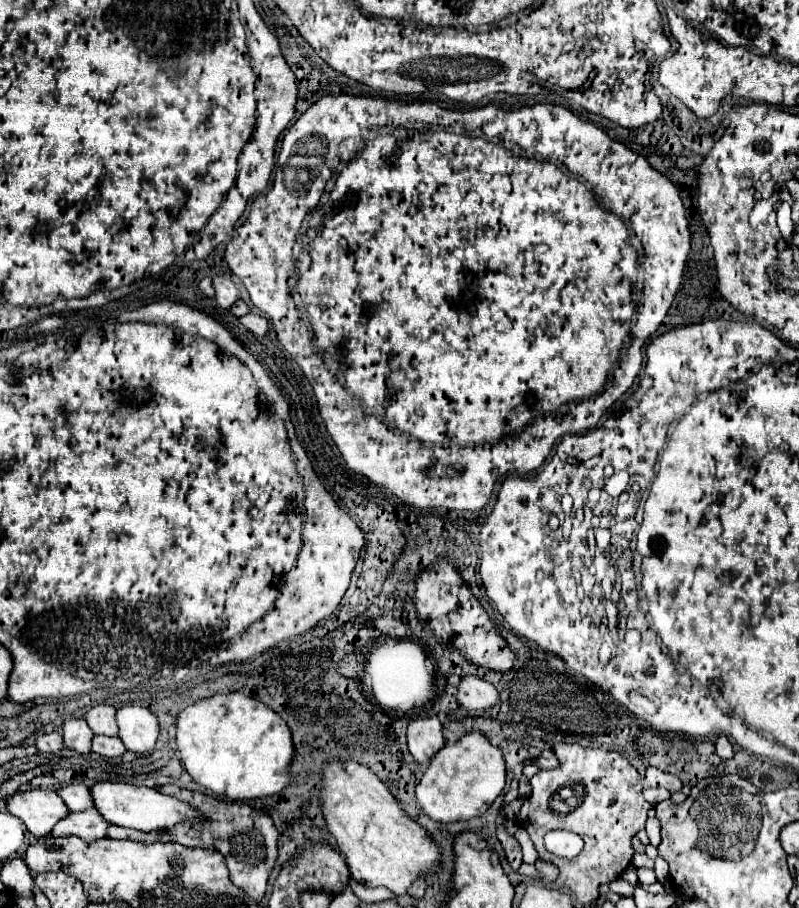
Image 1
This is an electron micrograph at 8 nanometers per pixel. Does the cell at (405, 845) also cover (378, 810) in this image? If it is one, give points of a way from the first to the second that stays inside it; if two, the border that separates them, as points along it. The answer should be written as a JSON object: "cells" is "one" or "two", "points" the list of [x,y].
{"cells":"one","points":[[393,830]]}

